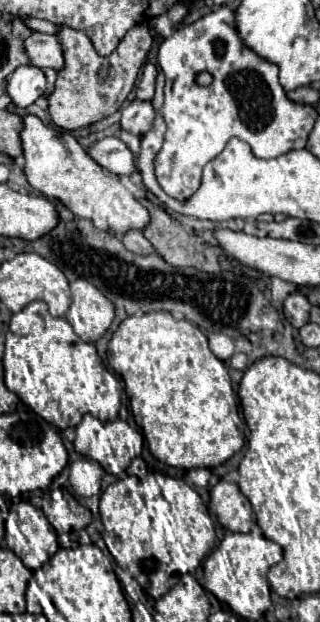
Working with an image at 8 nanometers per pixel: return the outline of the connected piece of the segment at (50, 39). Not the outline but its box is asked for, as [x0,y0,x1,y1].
[26,34,64,70]

